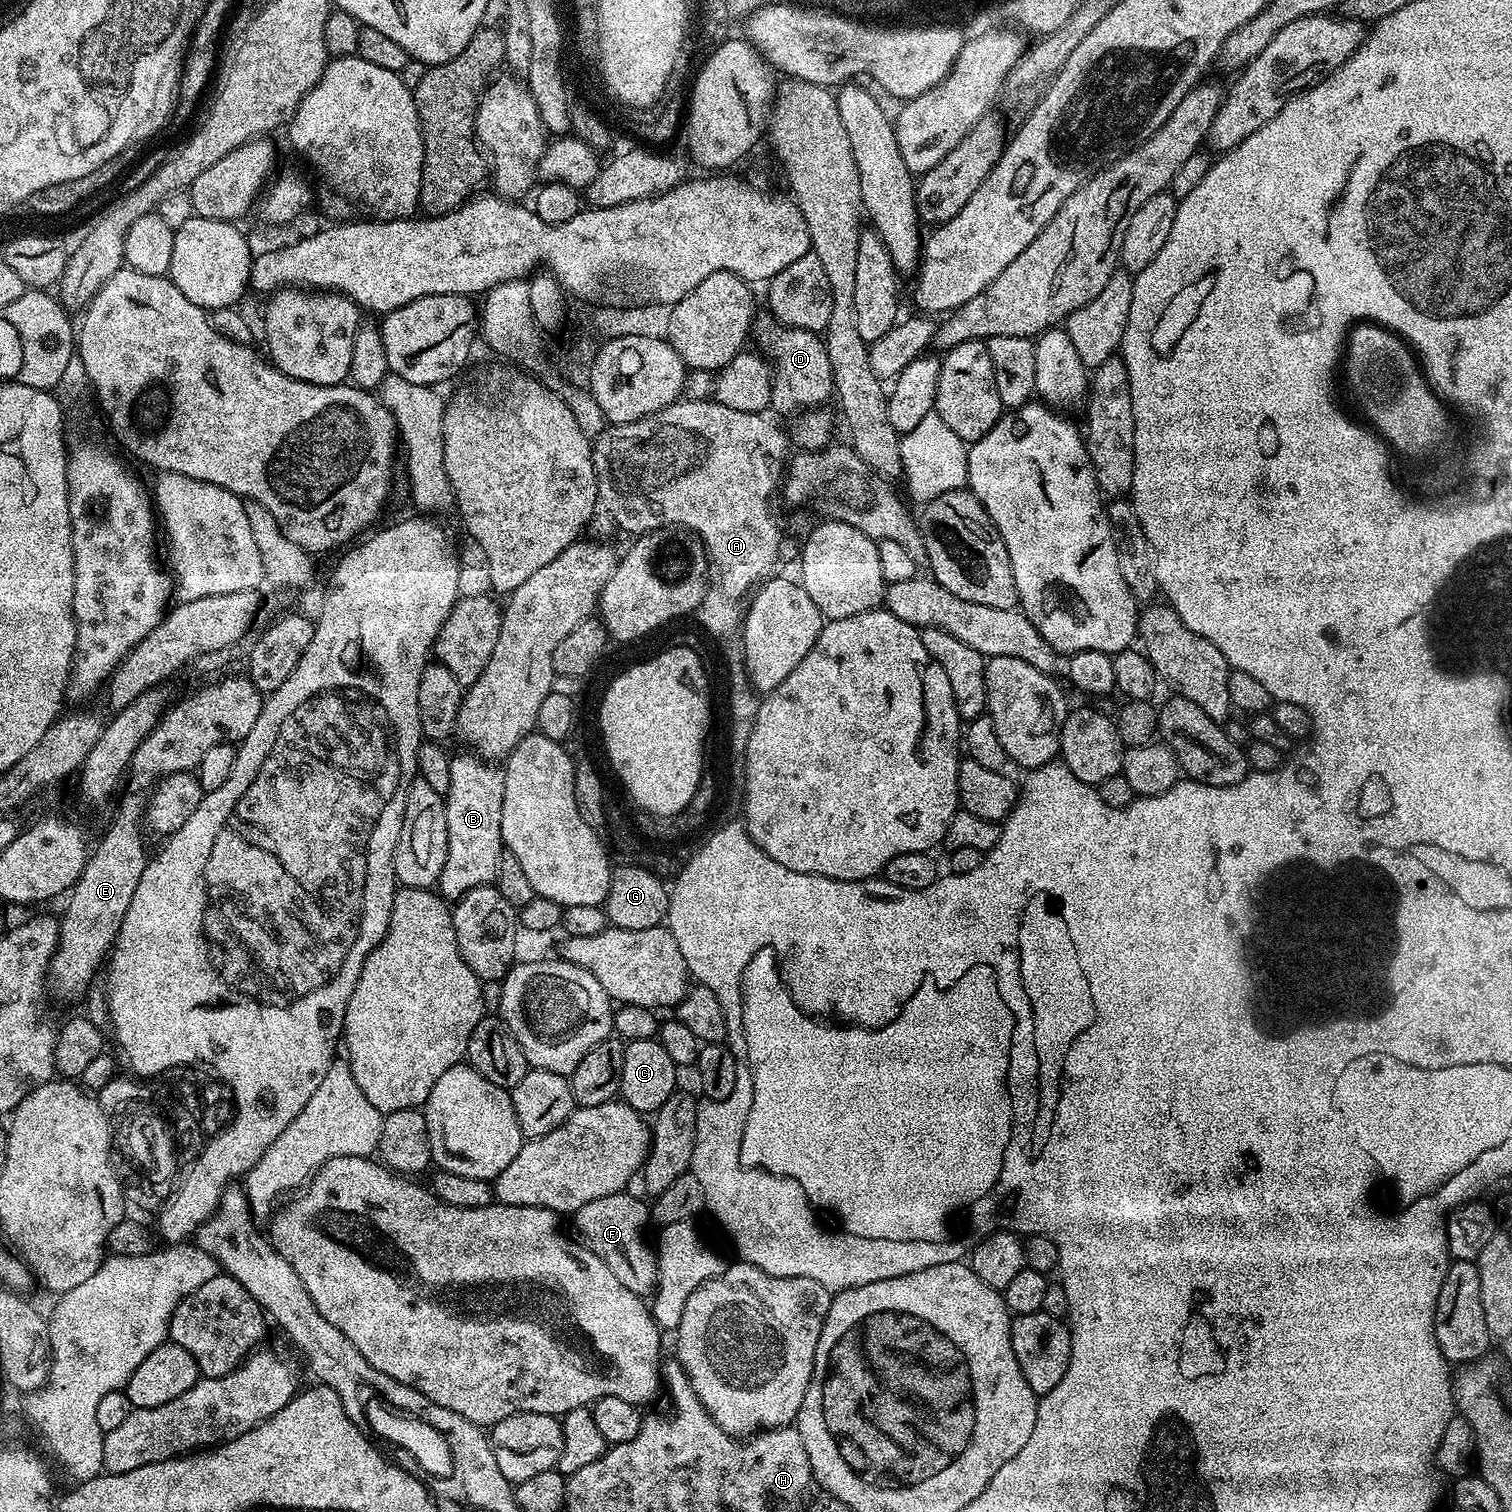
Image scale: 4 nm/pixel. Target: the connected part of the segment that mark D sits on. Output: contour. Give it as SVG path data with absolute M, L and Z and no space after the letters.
M780 326L777 329L769 334L766 351L767 359L774 365L771 407L780 412L796 412L799 408L816 410L826 405L828 399L833 399L834 385L830 354L823 339L815 332L798 328Z

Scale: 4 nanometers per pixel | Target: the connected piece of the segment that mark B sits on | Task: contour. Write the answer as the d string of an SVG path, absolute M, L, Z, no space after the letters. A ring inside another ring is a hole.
M468 754L469 756L453 755L450 759L450 786L444 796L445 812L446 812L446 838L449 846L446 847L445 865L442 867L441 876L438 881L439 895L447 898L449 901L455 902L460 897L466 895L470 890L474 890L483 884L492 884L496 878L496 871L498 870L498 862L500 855L505 852L504 839L502 838L502 798L504 797L504 774L503 771L495 763L489 762L475 754Z

